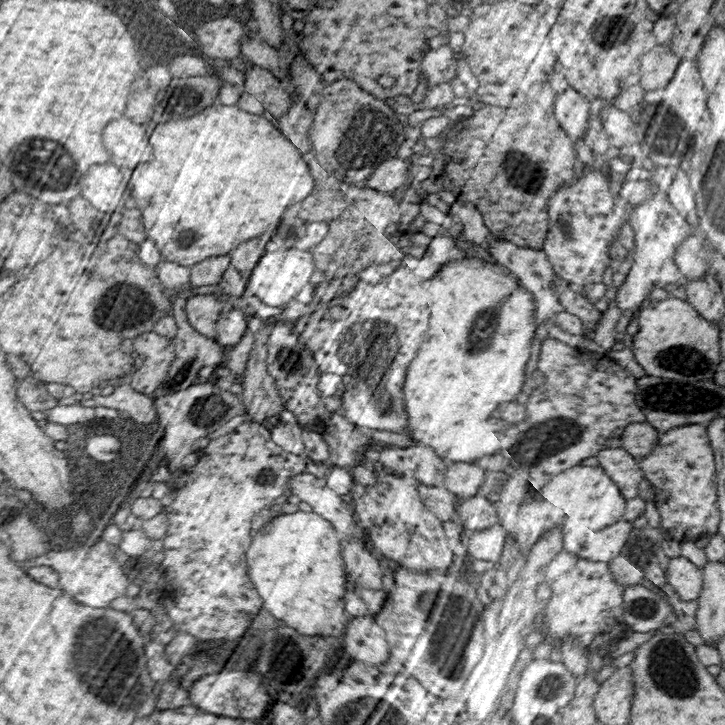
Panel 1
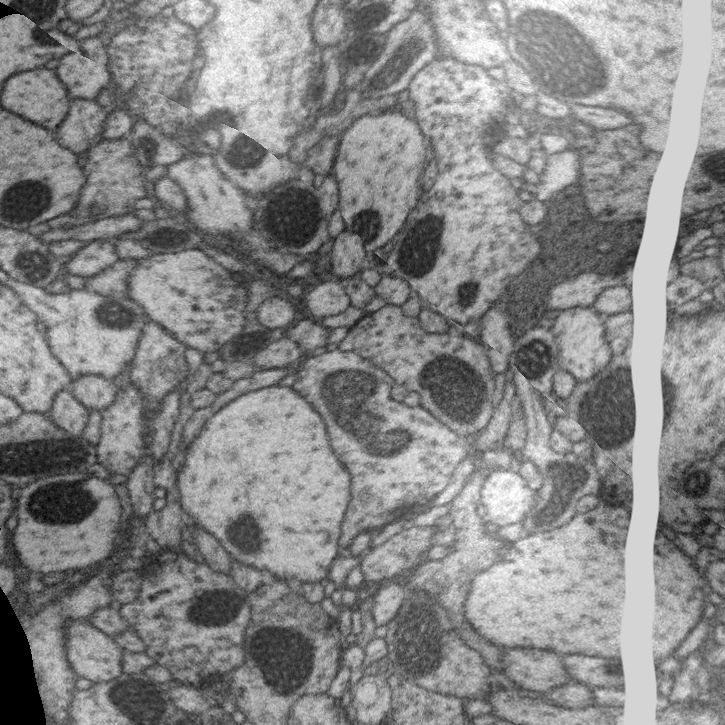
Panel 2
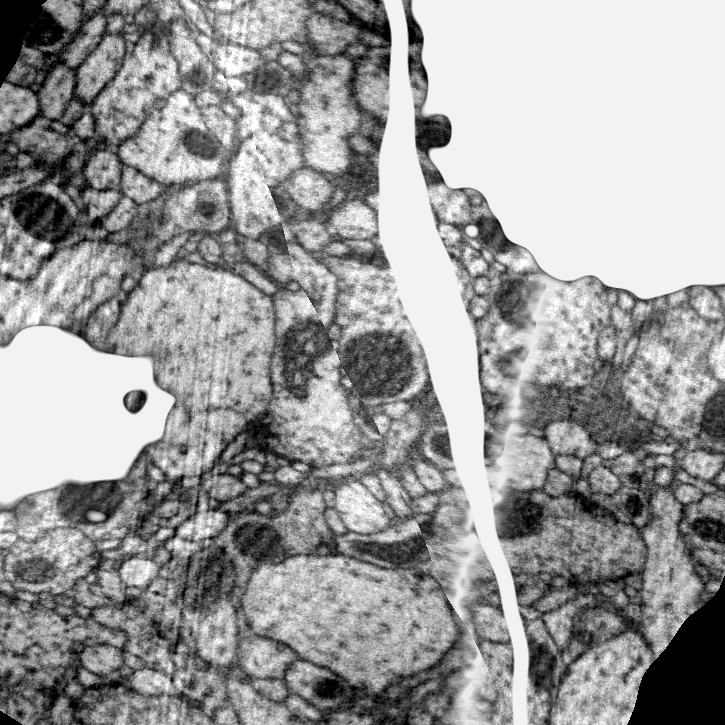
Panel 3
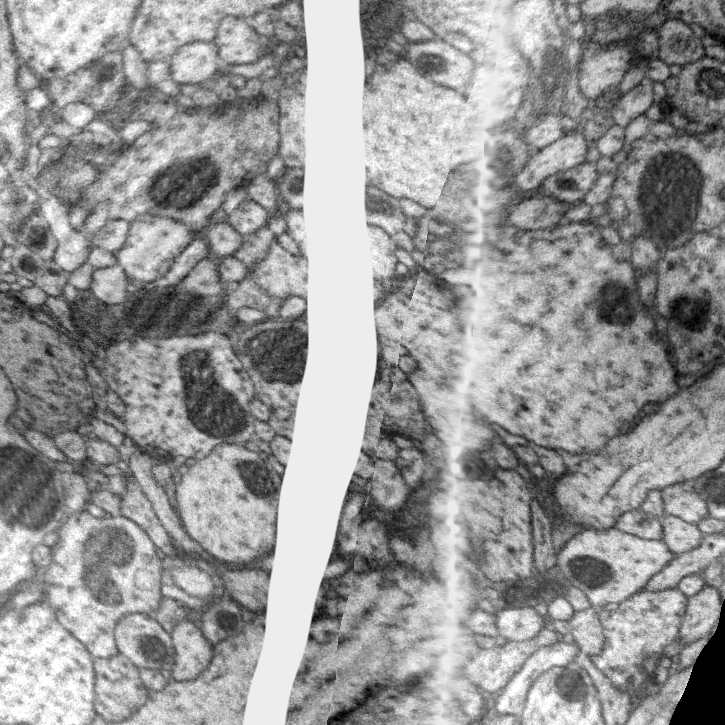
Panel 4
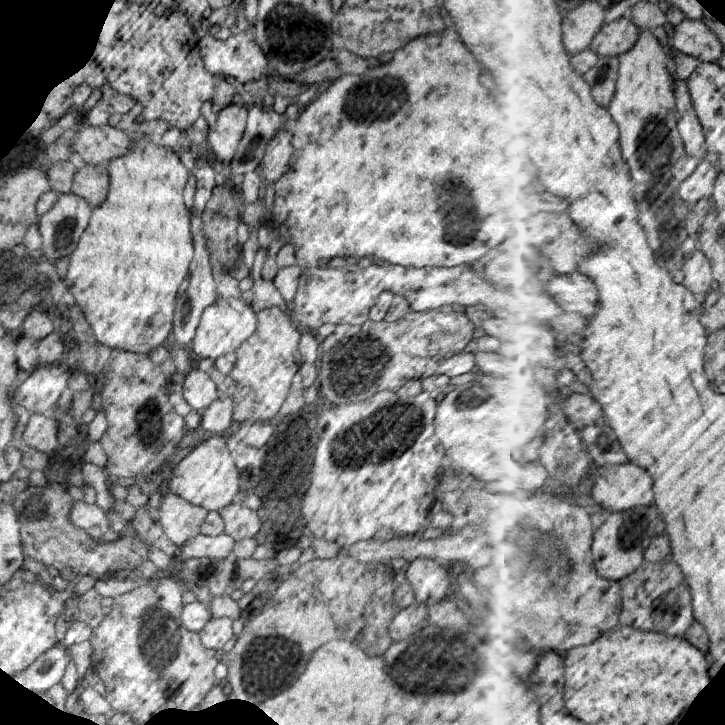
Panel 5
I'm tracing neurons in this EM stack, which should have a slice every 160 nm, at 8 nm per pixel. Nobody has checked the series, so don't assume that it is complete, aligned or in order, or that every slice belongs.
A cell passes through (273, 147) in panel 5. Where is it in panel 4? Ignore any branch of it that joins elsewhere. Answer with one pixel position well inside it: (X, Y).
(531, 215)

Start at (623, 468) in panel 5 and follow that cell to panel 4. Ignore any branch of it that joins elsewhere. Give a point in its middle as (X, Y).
(191, 650)

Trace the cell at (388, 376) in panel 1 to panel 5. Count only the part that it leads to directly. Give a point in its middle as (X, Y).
(330, 295)

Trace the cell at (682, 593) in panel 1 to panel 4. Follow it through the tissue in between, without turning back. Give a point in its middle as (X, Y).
(606, 567)

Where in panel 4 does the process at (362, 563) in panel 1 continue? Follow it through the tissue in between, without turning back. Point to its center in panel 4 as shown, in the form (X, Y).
(389, 491)

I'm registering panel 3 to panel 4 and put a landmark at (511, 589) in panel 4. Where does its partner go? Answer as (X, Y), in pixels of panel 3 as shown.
(252, 91)

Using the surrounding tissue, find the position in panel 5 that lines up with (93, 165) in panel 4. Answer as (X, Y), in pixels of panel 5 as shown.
(123, 525)

